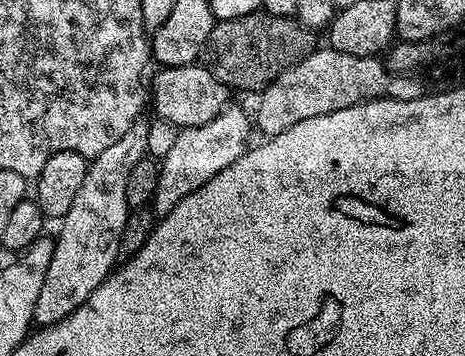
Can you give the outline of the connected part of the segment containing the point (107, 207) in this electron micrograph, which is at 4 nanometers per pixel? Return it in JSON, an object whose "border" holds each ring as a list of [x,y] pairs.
{"border":[[[126,132],[122,140],[110,144],[106,152],[89,161],[86,180],[82,180],[82,188],[78,188],[70,212],[66,212],[59,223],[60,235],[54,238],[50,268],[46,268],[34,315],[41,327],[52,326],[70,316],[70,312],[77,310],[98,284],[107,280],[117,265],[118,238],[122,236],[130,211],[126,200],[127,180],[143,159],[140,157],[145,157],[147,148],[146,137]]]}

